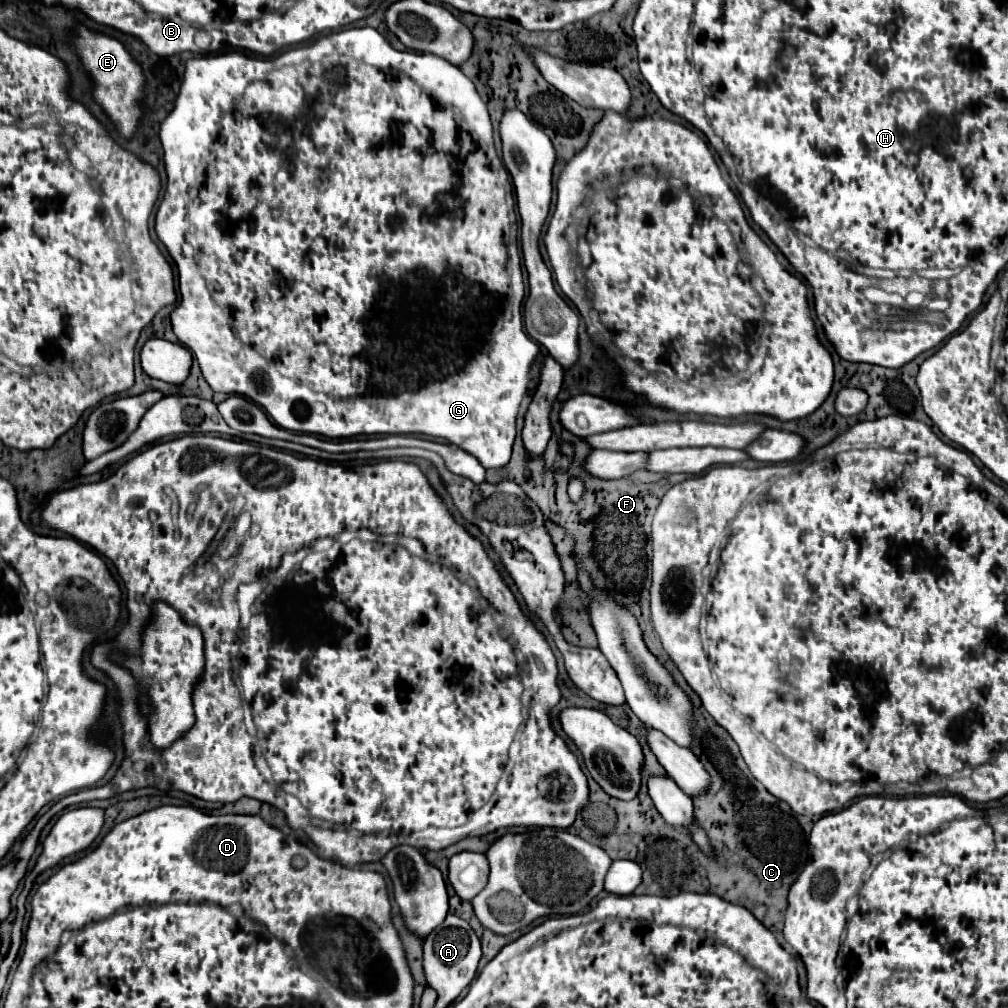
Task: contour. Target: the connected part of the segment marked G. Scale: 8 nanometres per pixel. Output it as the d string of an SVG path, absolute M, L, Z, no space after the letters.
M352 27L344 29L344 31L338 31L338 33L322 35L322 37L314 39L312 45L288 49L274 59L252 59L252 57L246 57L244 53L194 57L186 63L184 83L180 87L180 93L178 93L178 99L176 99L176 105L174 105L172 113L160 125L160 143L162 143L162 149L164 149L166 193L164 193L164 197L160 201L160 207L156 211L154 231L156 231L158 241L168 249L172 261L176 263L178 283L180 283L180 299L178 299L174 311L170 313L170 323L172 323L172 331L178 337L178 341L188 351L192 351L194 359L200 365L202 377L206 379L206 383L214 391L228 393L228 395L234 393L234 395L242 395L242 397L254 401L256 405L260 405L272 417L272 421L278 427L288 429L288 431L296 431L296 433L322 435L322 437L328 437L328 439L348 439L348 437L356 437L356 435L408 434L427 438L438 437L438 439L444 439L448 443L464 449L466 453L474 455L482 463L482 467L486 467L486 469L504 467L510 461L512 443L514 443L514 437L516 437L516 413L518 413L522 397L528 391L530 365L538 357L540 349L524 333L522 315L520 315L520 303L524 299L524 283L521 252L517 242L518 213L513 185L509 173L506 173L501 156L494 149L492 122L488 109L482 103L480 95L476 93L474 83L458 67L454 67L446 59L430 55L430 53L396 51L378 31L372 31L372 27Z

